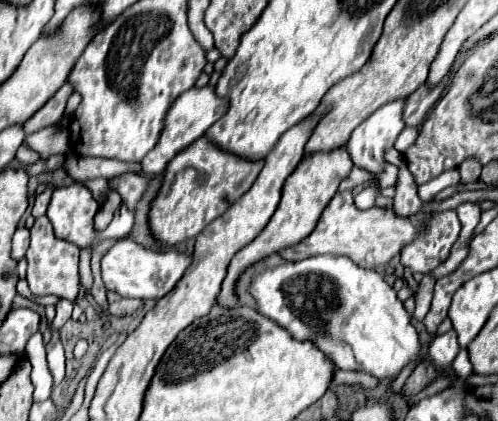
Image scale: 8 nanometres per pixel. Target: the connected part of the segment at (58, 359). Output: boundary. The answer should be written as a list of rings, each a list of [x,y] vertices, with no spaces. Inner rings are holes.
[[[53,331],[51,343],[47,343],[45,347],[47,347],[49,371],[53,375],[53,387],[57,387],[63,381],[63,377],[65,377],[65,355],[63,355],[63,345],[59,345],[57,331]]]

